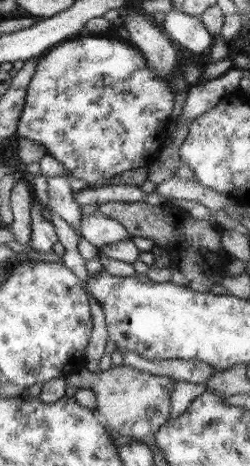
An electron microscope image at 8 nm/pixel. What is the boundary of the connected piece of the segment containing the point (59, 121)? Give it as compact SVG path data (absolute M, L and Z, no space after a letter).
M87 33L84 36L79 36L79 38L69 38L52 47L39 61L26 92L25 105L17 124L16 136L31 140L45 147L47 154L50 154L55 160L63 164L65 170L67 170L67 175L83 180L87 187L105 185L109 179L127 170L148 166L156 158L165 138L167 138L170 124L169 117L171 117L171 112L173 107L175 107L174 92L171 90L168 81L153 76L153 74L154 72L148 68L141 51L128 41L120 39L120 37L110 37L106 33L101 35Z

